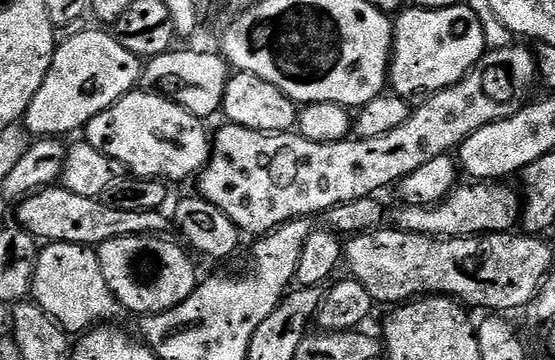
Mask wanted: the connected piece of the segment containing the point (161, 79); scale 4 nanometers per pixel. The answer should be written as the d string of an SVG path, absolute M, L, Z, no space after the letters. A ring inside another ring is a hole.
M173 50L151 57L143 65L139 87L157 92L175 104L181 104L190 114L209 118L221 111L224 106L224 95L228 86L230 65L219 51L216 52L179 52Z

